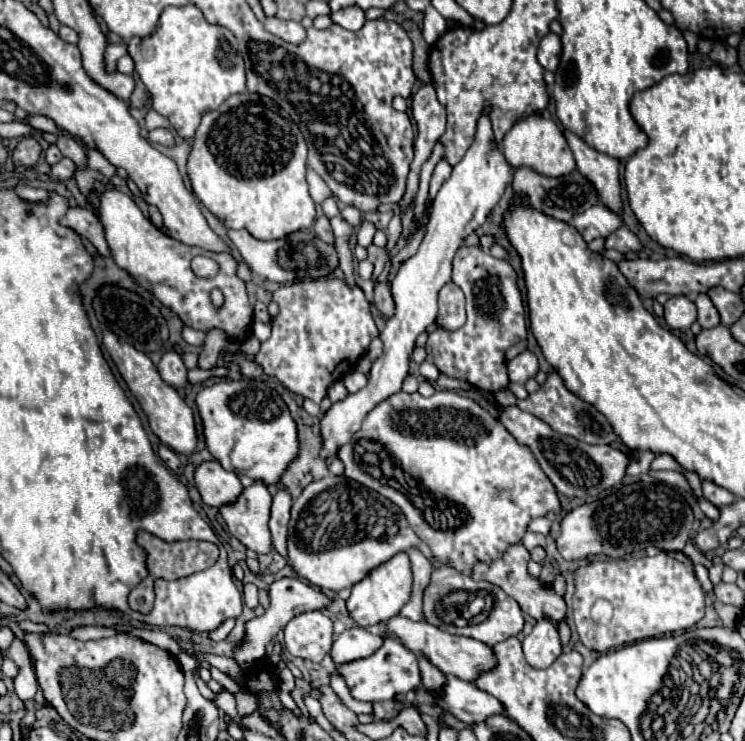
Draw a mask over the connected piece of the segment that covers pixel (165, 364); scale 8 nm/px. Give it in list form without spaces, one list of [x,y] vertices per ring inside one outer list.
[[[168,349],[162,355],[162,359],[158,363],[158,373],[172,387],[184,387],[188,383],[188,379],[186,379],[188,369],[184,367],[182,357],[174,349]]]

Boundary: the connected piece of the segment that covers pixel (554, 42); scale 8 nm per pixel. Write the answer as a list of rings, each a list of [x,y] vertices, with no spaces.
[[[548,33],[538,47],[538,61],[546,71],[556,71],[558,61],[560,61],[560,51],[562,51],[562,43],[560,37],[554,33]]]

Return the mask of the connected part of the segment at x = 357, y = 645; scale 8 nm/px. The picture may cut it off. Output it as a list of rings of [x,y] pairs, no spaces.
[[[354,627],[336,637],[330,655],[334,663],[340,665],[340,663],[348,663],[372,655],[376,649],[380,649],[382,643],[384,643],[382,637],[372,635],[362,627]]]

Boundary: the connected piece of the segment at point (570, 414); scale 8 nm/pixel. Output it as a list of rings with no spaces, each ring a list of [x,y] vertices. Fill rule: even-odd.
[[[550,371],[546,381],[540,385],[540,389],[536,393],[530,393],[526,399],[516,399],[508,389],[494,393],[494,399],[502,407],[510,407],[510,405],[520,407],[522,411],[532,413],[538,419],[542,419],[544,423],[548,423],[554,431],[570,435],[574,439],[580,439],[580,441],[586,441],[586,443],[592,443],[592,445],[608,445],[608,443],[616,441],[616,433],[614,433],[612,425],[608,423],[608,419],[594,405],[582,401],[578,395],[568,391],[564,387],[562,377],[556,371]]]

